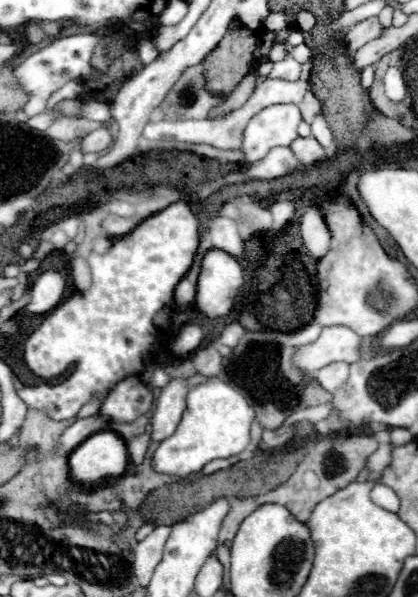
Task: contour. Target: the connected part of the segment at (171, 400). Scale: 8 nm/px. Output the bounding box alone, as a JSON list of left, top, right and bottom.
[152,377,190,441]

